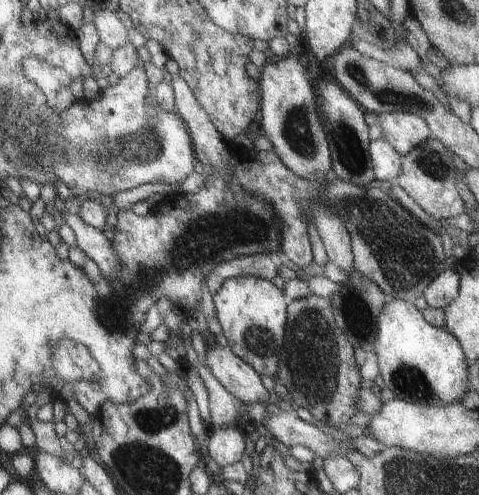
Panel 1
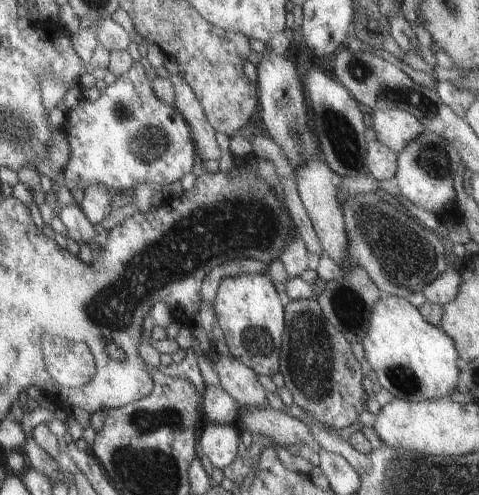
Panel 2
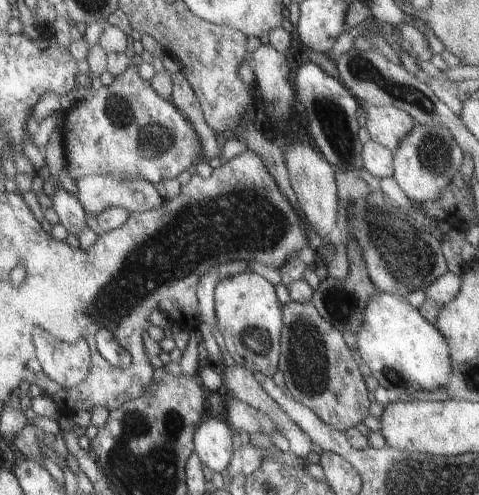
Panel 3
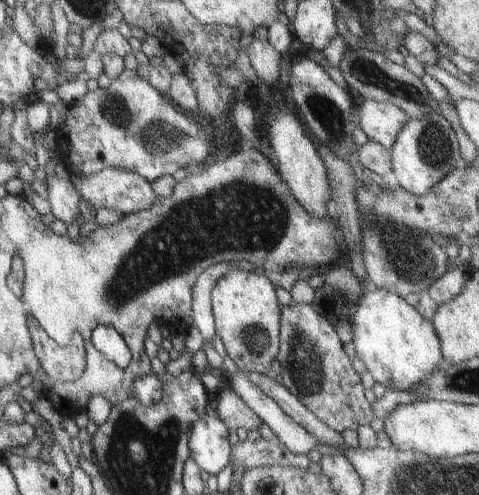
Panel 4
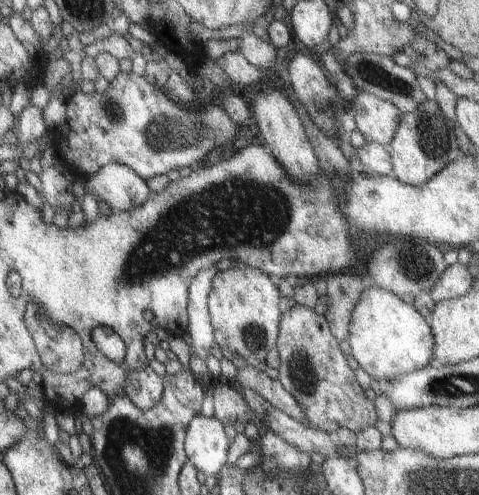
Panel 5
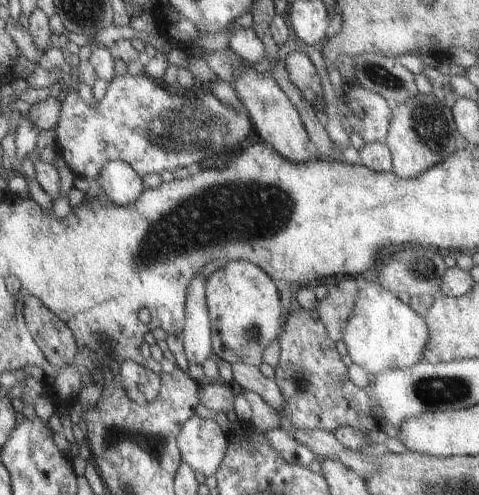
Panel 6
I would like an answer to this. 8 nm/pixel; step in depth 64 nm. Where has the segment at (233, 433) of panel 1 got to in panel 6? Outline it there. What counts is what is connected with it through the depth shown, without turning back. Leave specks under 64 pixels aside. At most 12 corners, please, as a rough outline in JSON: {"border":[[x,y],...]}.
{"border":[[187,418],[175,436],[181,464],[213,476],[227,436],[209,418]]}

